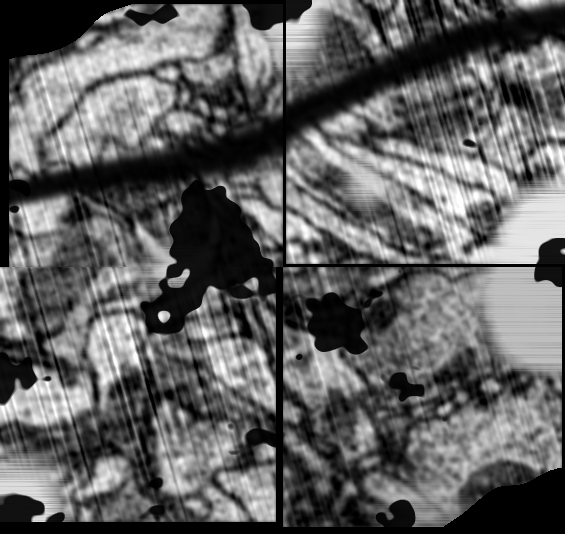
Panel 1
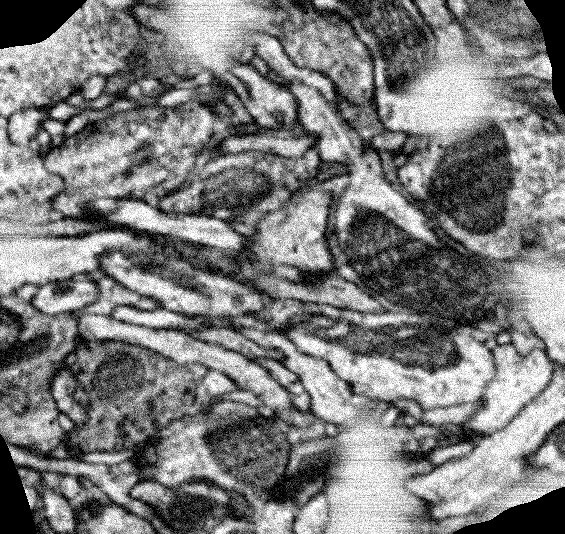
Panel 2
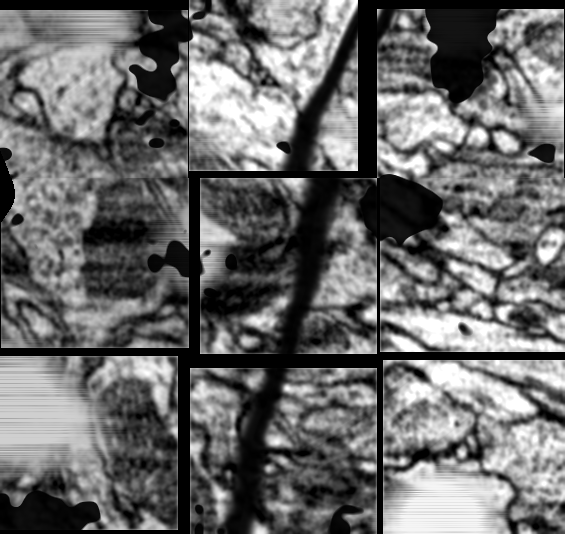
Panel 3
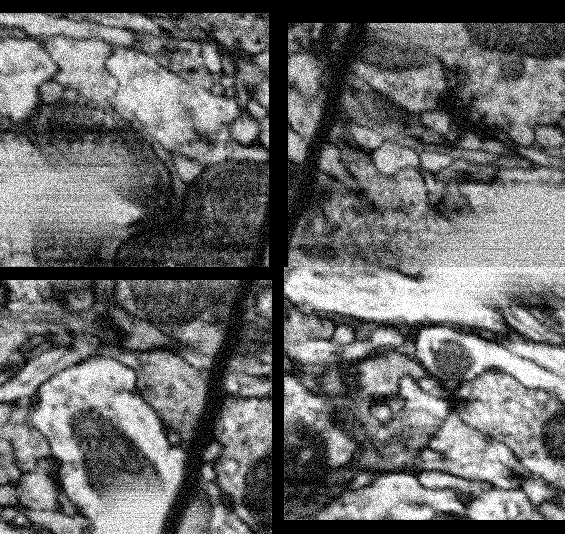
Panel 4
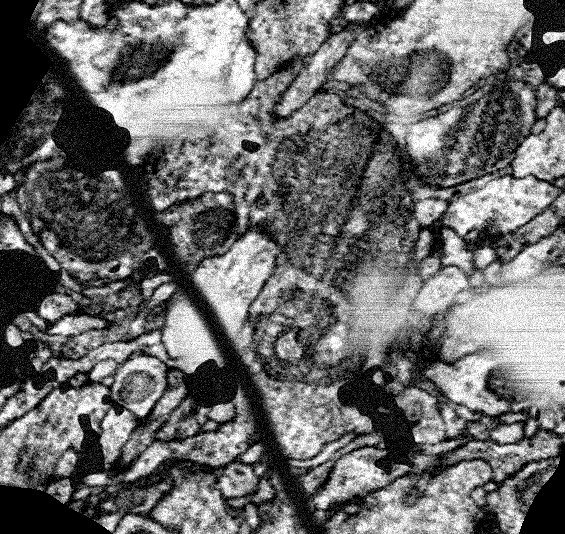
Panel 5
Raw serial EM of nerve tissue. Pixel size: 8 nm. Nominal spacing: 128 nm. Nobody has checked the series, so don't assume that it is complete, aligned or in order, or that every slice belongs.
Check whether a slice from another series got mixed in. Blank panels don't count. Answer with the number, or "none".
none

